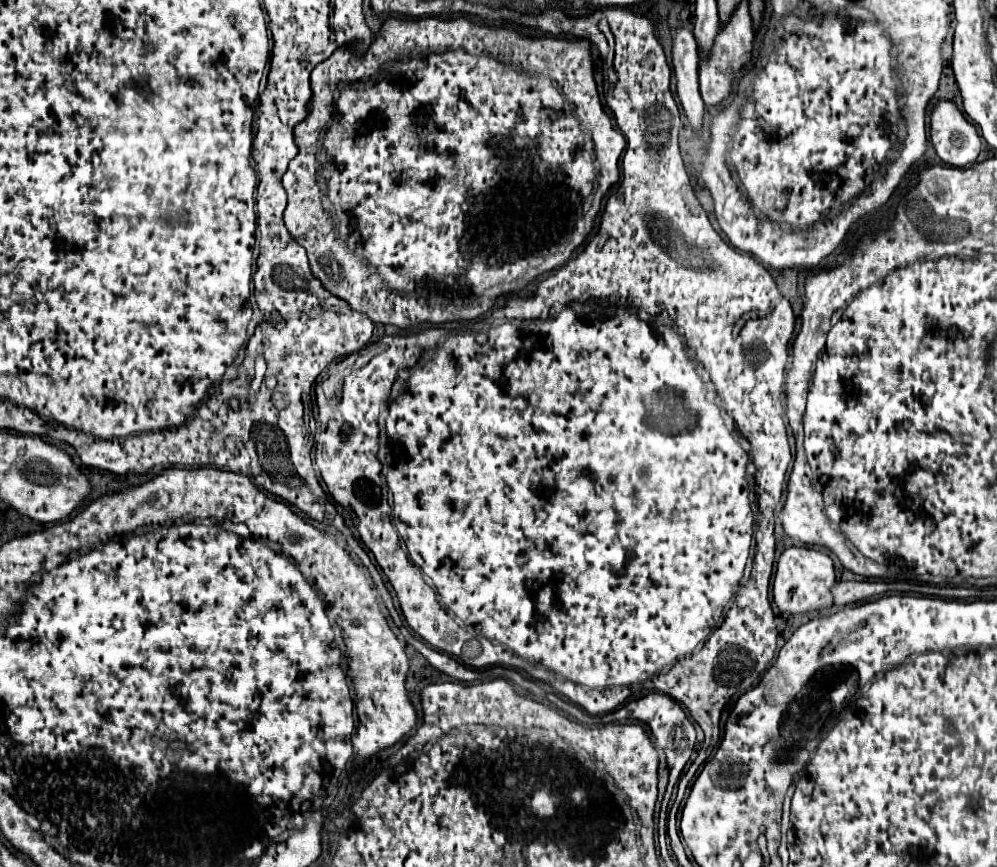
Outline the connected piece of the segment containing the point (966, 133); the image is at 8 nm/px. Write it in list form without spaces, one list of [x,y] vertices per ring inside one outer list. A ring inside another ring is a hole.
[[[939,100],[931,112],[931,142],[937,156],[951,166],[971,166],[981,150],[975,126],[951,100]]]

